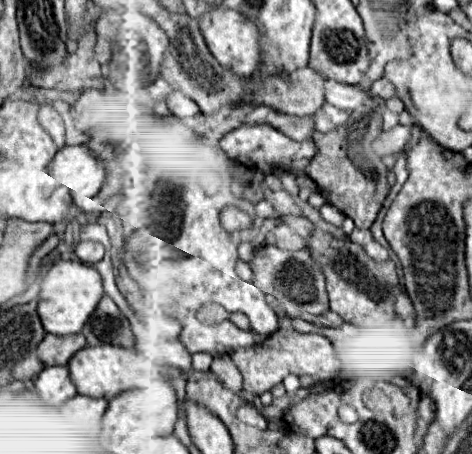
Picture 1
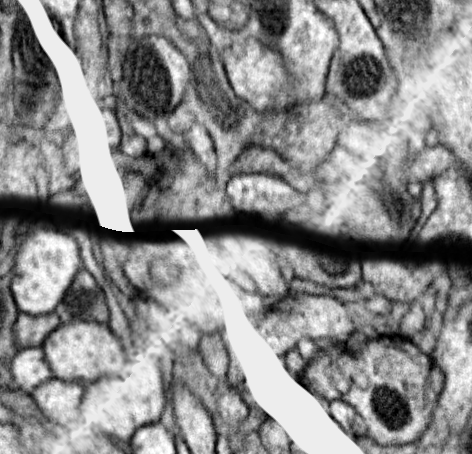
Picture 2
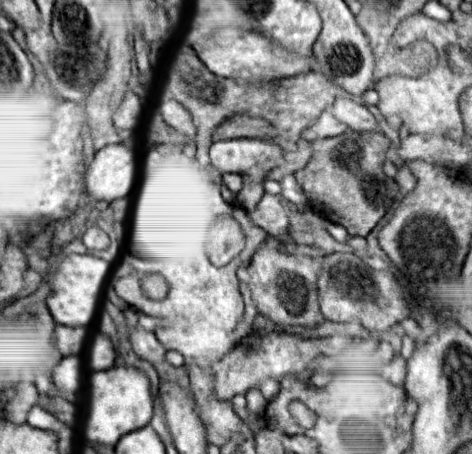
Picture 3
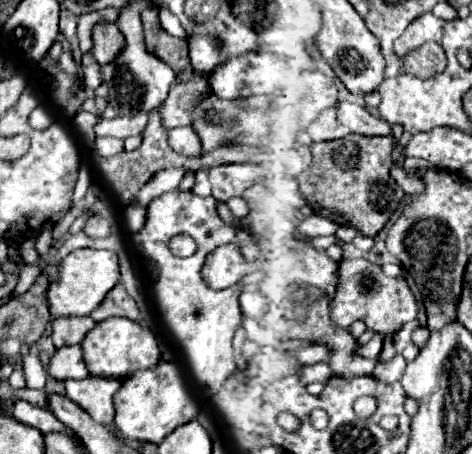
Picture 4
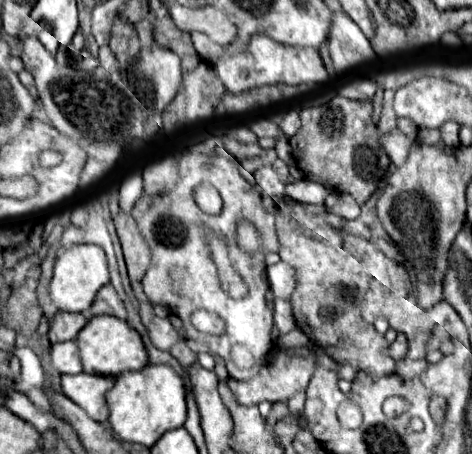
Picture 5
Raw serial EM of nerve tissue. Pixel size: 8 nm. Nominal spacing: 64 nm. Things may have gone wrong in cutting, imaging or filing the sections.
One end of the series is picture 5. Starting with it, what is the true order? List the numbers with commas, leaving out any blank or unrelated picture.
5, 4, 3, 2, 1

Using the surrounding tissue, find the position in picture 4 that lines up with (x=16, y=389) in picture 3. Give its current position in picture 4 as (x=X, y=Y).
(x=7, y=384)

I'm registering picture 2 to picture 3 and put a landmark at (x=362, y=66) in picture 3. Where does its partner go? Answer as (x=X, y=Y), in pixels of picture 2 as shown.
(x=384, y=84)

